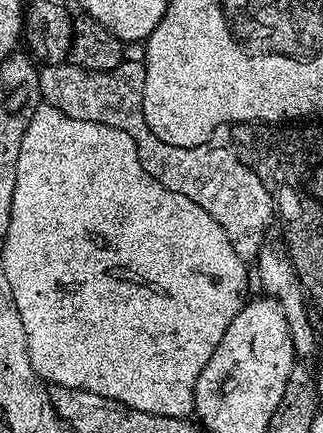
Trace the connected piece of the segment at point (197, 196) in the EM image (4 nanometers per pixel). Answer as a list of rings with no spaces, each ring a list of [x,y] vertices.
[[[126,58],[111,72],[85,72],[77,64],[67,62],[45,65],[40,73],[45,103],[68,114],[68,118],[80,118],[84,122],[96,122],[128,133],[136,142],[138,157],[146,173],[168,190],[176,190],[176,194],[184,194],[192,198],[196,206],[208,210],[208,214],[220,222],[224,234],[228,234],[228,242],[232,242],[232,250],[236,250],[241,260],[246,261],[254,255],[255,248],[267,243],[266,231],[275,223],[270,216],[268,190],[233,147],[226,145],[225,148],[219,142],[211,142],[195,148],[173,148],[160,142],[160,138],[148,130],[148,122],[142,113],[145,63],[138,61],[137,64]]]

